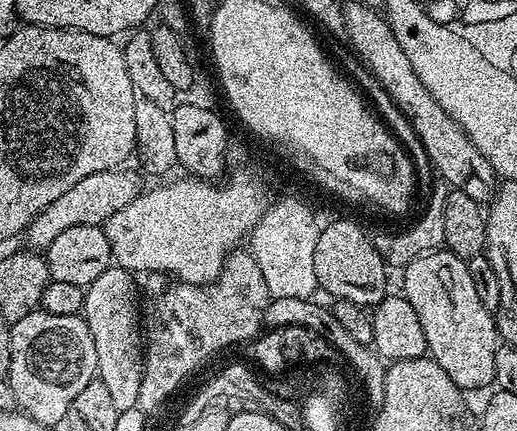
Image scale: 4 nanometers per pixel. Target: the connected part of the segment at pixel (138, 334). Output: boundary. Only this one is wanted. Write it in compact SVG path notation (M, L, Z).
M111 267L98 276L95 281L85 286L86 298L82 304L81 316L86 318L88 331L92 331L92 339L96 343L96 359L98 360L97 380L108 387L112 403L121 411L133 409L140 399L140 379L144 361L144 329L140 324L140 289L134 286L135 274L126 269Z

